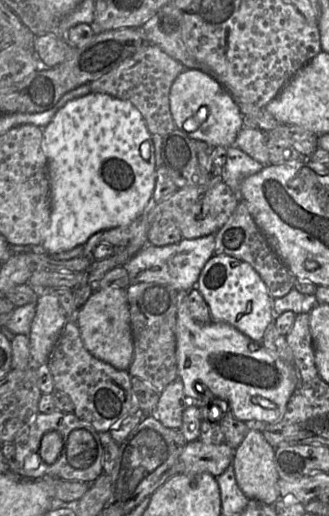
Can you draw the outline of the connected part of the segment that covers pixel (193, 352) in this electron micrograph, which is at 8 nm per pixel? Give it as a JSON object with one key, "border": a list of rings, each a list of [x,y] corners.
{"border":[[[181,290],[177,293],[175,335],[178,379],[183,383],[189,404],[202,407],[210,405],[214,399],[218,398],[228,403],[227,414],[231,413],[237,420],[246,423],[279,422],[284,416],[287,403],[296,391],[296,375],[293,379],[289,367],[277,355],[264,348],[261,342],[252,341],[229,324],[217,321],[211,321],[208,324],[196,322],[187,306],[188,292]]]}

